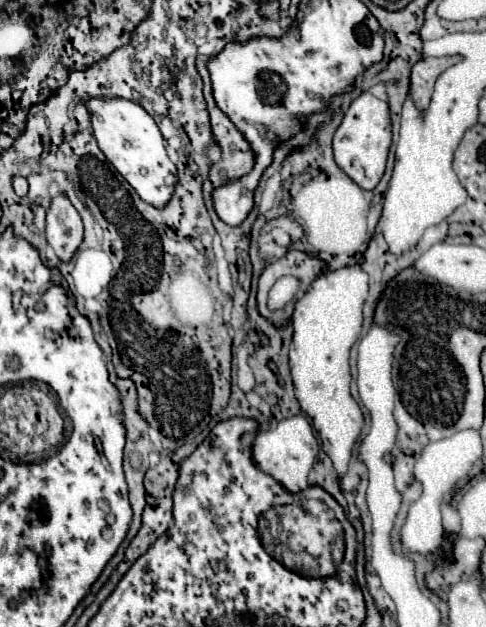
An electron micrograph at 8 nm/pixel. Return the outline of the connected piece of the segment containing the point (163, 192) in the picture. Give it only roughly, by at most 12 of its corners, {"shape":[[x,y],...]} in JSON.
{"shape":[[127,98],[85,106],[99,150],[163,208],[177,168],[151,114]]}

